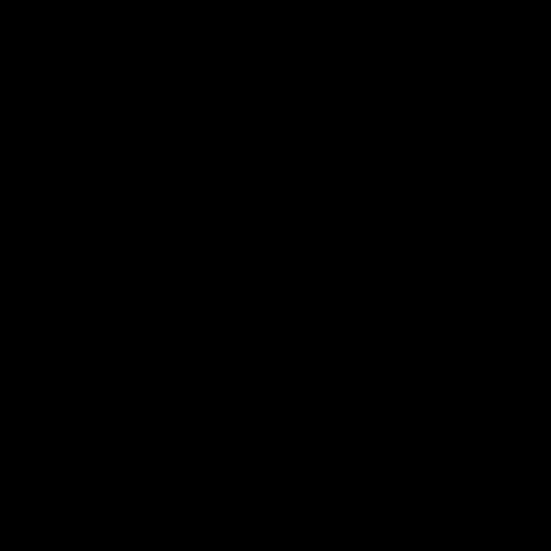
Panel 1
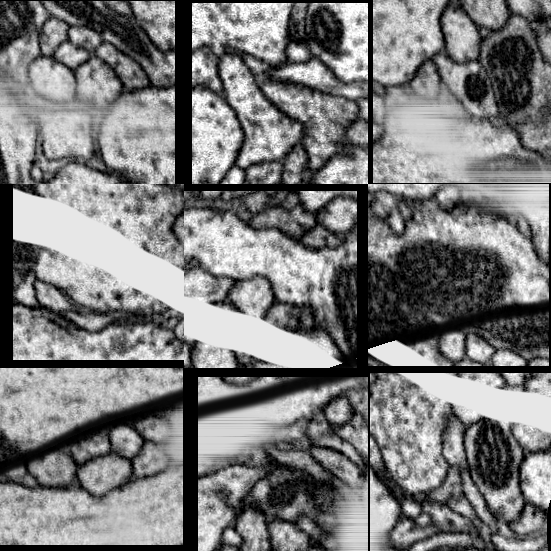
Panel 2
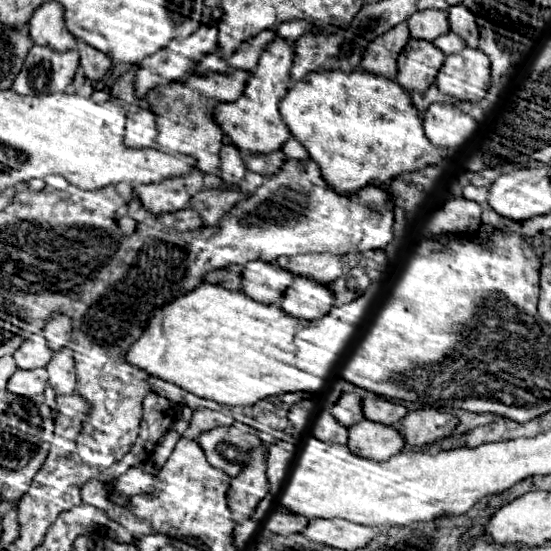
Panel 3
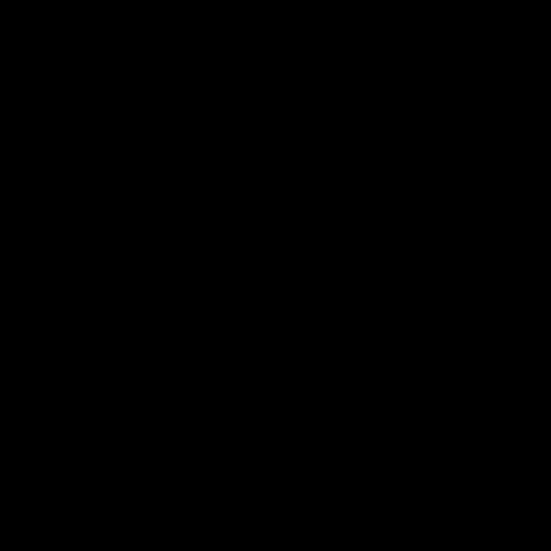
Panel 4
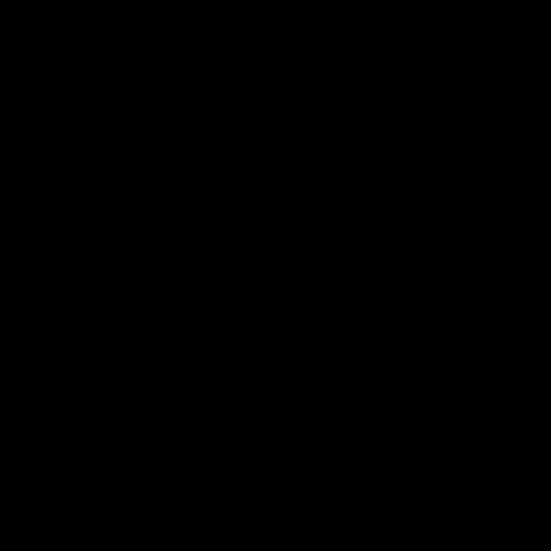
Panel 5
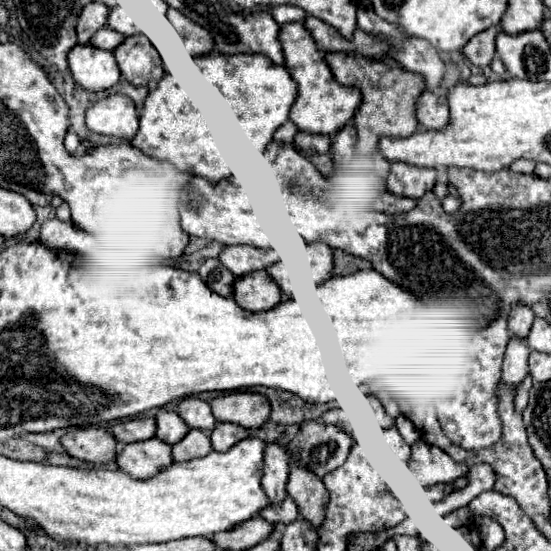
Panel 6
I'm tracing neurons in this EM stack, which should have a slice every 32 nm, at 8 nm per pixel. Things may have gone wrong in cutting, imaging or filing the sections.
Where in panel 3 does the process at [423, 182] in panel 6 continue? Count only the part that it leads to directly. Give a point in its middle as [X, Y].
[168, 196]

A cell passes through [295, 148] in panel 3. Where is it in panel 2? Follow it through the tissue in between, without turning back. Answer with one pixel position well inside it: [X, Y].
[235, 179]

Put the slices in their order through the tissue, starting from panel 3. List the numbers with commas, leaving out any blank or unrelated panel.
3, 6, 2

